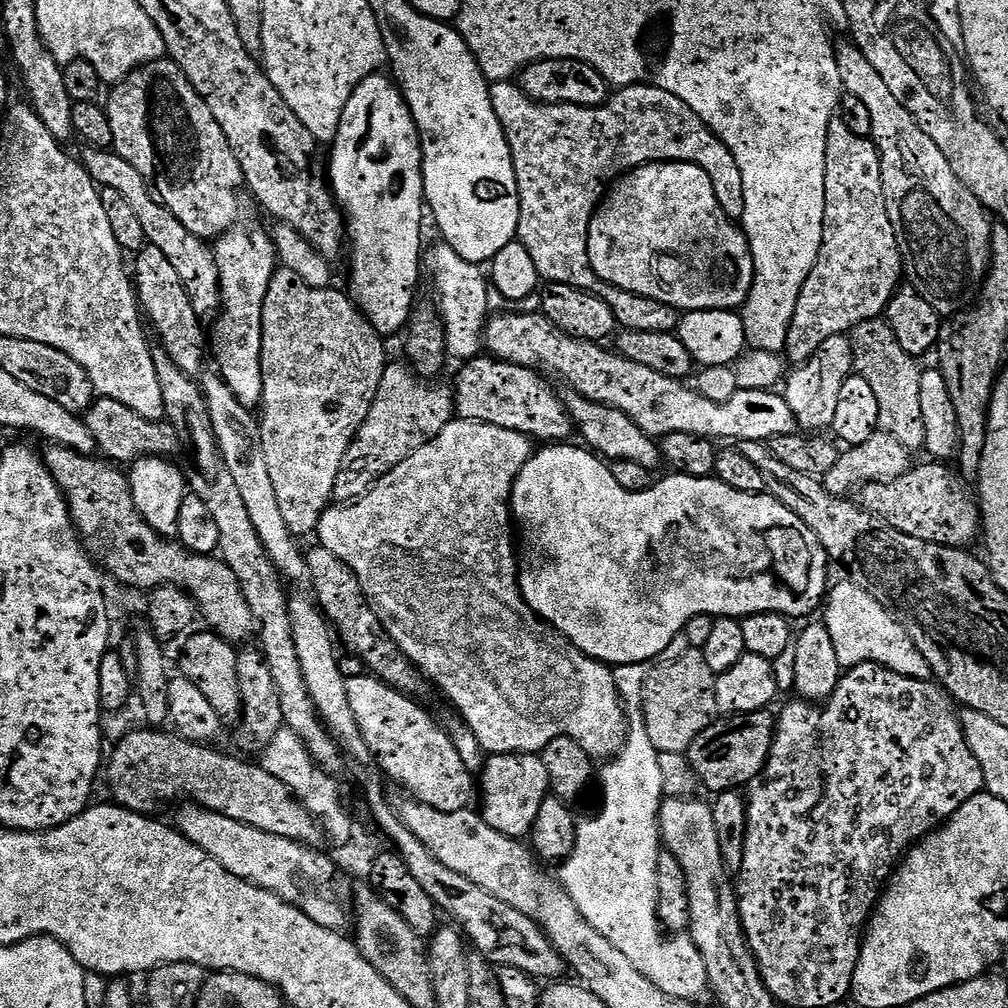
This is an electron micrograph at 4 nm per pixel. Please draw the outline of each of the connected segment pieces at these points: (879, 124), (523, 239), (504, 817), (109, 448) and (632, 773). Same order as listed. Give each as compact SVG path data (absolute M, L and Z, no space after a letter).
M855 43L839 45L836 48L838 74L843 91L849 96L859 98L870 110L872 135L870 137L876 149L880 151L882 166L882 186L886 194L886 210L890 214L890 222L896 231L896 241L900 244L900 254L904 257L906 280L910 287L941 317L948 318L965 307L964 299L975 293L984 283L988 275L988 263L992 260L992 227L989 213L984 205L974 198L974 194L950 170L950 162L946 162L946 154L926 138L926 134L916 120L908 113L906 106L890 94L890 86L882 82L882 74L870 66L866 54L856 47Z
M497 80L490 87L490 100L494 102L494 112L498 114L498 122L502 122L502 130L510 146L520 191L520 217L516 231L518 244L524 247L523 255L527 263L538 270L541 281L574 286L578 290L594 293L602 298L602 302L606 302L606 306L610 306L610 310L614 310L614 318L621 329L675 333L680 327L681 313L674 306L615 288L594 274L588 253L592 215L598 211L613 181L623 178L635 168L644 164L693 164L710 174L718 206L726 210L731 220L743 221L746 194L742 190L742 170L734 154L730 154L710 126L706 126L706 122L702 122L702 118L698 118L698 114L694 114L694 110L690 110L682 98L674 98L674 94L666 94L666 90L649 84L621 87L613 91L603 104L591 108L577 104L539 104L520 89L519 83Z
M530 752L489 755L478 776L478 800L484 803L484 820L494 826L494 830L513 838L524 838L531 833L538 810L542 810L542 802L549 795L546 766L540 761L539 755Z
M100 396L93 400L87 412L83 413L82 419L84 425L90 430L97 449L101 453L104 451L103 455L109 461L120 466L131 465L144 456L172 458L175 457L175 452L181 451L182 448L172 424L164 420L142 418L142 414L134 414L134 410L130 410L130 406L122 406L122 402L114 402L114 398Z
M618 664L615 665L612 677L616 683L616 690L620 694L621 700L624 702L626 715L628 717L628 737L622 746L622 750L617 752L603 765L604 768L599 769L598 784L600 780L600 788L604 791L604 809L597 814L593 820L581 819L576 825L576 845L574 846L574 854L570 854L568 860L563 861L559 865L558 875L559 883L564 885L566 894L570 894L570 898L574 902L574 906L578 906L578 910L582 914L582 918L586 918L586 922L590 922L590 926L594 926L594 930L598 930L598 934L602 934L602 938L606 938L606 942L610 942L614 946L618 946L618 950L622 950L622 954L626 954L627 960L634 965L634 970L638 970L638 974L644 974L646 978L650 978L650 982L654 982L654 986L658 986L658 990L662 990L662 994L666 994L670 998L678 998L679 1000L699 1001L698 998L703 992L709 991L708 983L708 967L706 962L702 962L702 954L698 950L698 946L694 946L691 935L688 934L666 934L661 922L656 917L656 891L658 890L658 858L662 851L662 841L660 839L660 806L664 803L666 797L664 787L662 786L662 770L658 767L658 758L661 752L654 746L654 742L650 742L650 734L646 734L646 722L644 721L644 683L648 677L650 668L648 664Z

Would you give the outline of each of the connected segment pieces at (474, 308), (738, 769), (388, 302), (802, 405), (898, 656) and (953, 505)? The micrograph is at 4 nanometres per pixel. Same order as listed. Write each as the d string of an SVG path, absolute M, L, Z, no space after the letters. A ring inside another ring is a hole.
M443 242L432 253L427 253L426 264L432 267L432 284L436 287L436 296L440 299L438 311L444 322L444 335L448 337L447 355L459 362L475 360L484 348L484 325L490 316L488 312L488 292L490 284L482 273L481 265L471 264L457 254L453 248Z
M765 710L747 712L741 716L724 716L702 730L694 742L690 742L686 755L697 781L703 787L705 784L712 794L719 794L751 785L770 758L776 733L776 716L770 713Z
M373 74L365 78L363 82L354 90L354 94L350 94L350 102L346 102L346 106L344 107L344 113L342 114L342 122L338 126L338 130L336 131L336 139L332 141L330 145L330 151L332 151L332 168L330 164L330 187L334 193L334 199L343 215L346 217L346 236L350 241L350 252L352 248L352 288L350 287L350 295L353 300L356 302L357 308L363 312L364 317L369 320L374 326L374 330L379 332L381 337L389 338L388 336L392 336L395 332L403 333L405 329L409 327L410 321L414 315L414 305L417 303L416 300L416 287L420 284L420 264L422 268L422 252L420 256L420 227L424 224L424 216L426 220L426 201L424 199L424 155L422 154L422 150L420 149L420 131L418 130L418 126L414 122L414 118L410 114L410 106L404 100L404 94L400 91L399 84L396 83L395 79L391 75L385 74L385 76L380 76L384 74Z
M844 334L826 338L824 345L805 364L799 365L795 371L793 376L791 373L787 377L782 388L782 395L790 406L790 410L794 410L797 425L812 434L831 429L834 413L838 407L838 394L842 391L842 382L846 382L846 378L853 375L854 372L851 339Z
M847 578L841 580L841 584L831 585L822 616L830 638L834 638L834 650L838 650L841 669L847 670L859 664L881 664L898 674L906 674L908 678L933 679L926 658L922 658L918 646L910 642L910 634L906 634L900 623L873 596L866 594L862 586Z
M944 462L917 463L902 478L886 482L865 484L858 492L858 503L865 512L880 516L882 522L910 534L910 538L922 538L922 542L945 544L951 548L964 548L982 532L982 519L977 501L968 493L963 479L948 469Z

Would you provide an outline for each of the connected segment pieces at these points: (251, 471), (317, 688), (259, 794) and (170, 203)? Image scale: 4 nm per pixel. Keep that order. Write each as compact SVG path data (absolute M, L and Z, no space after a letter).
M205 373L200 380L201 392L206 398L207 409L210 410L211 425L214 426L216 441L222 450L226 466L245 499L246 510L249 511L250 522L258 531L262 544L267 550L267 556L278 569L281 577L296 584L301 591L309 591L312 587L310 568L307 557L298 548L297 539L293 536L286 522L283 521L282 510L279 509L278 500L275 497L274 484L270 474L267 473L266 450L263 449L259 421L255 418L253 411L242 406L237 396L219 373Z
M293 595L289 599L288 609L294 646L298 650L298 662L302 665L302 678L306 678L306 688L310 690L310 698L314 698L314 706L324 721L324 727L335 736L341 749L351 759L353 756L358 763L364 764L367 760L371 761L373 755L368 748L366 738L362 738L358 718L354 718L354 710L350 707L350 698L346 698L346 672L340 669L340 660L336 657L338 644L334 639L334 629L329 624L327 616L307 595L296 595L298 596Z
M143 727L126 733L117 742L112 757L106 760L111 799L120 807L152 814L159 804L183 798L234 818L234 822L249 824L266 834L278 834L278 838L288 838L309 848L319 849L320 843L325 843L320 821L308 811L301 797L259 763L243 764L238 757L219 752L216 746L195 744L168 730Z
M170 58L137 68L124 83L115 85L113 92L116 93L106 104L106 111L110 130L114 130L115 155L126 158L126 162L148 180L160 203L172 211L190 234L205 242L215 241L241 219L240 196L236 191L243 189L245 182L242 166L238 166L230 142L226 134L222 134L222 126L218 126L214 114L210 114L210 106L206 106L184 71Z

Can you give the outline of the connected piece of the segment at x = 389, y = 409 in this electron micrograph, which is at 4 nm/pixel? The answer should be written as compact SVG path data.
M390 362L384 367L382 386L378 386L374 406L370 406L370 414L366 414L366 422L362 422L358 434L346 450L346 458L342 458L342 470L338 470L338 482L334 482L332 495L337 505L350 504L363 498L382 477L390 474L390 470L394 470L394 466L406 462L410 454L434 442L434 438L438 438L438 434L442 434L442 430L446 430L448 423L454 419L456 398L453 389L449 385L447 388L444 384L436 384L440 382L424 382L424 385L420 385L419 382L421 383L417 373L407 363Z

